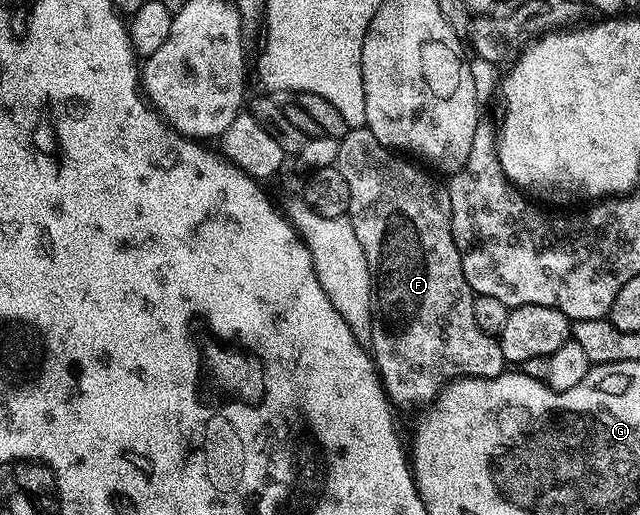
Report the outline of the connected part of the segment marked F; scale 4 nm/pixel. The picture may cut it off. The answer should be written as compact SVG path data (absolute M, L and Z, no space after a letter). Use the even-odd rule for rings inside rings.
M365 127L347 128L338 142L336 167L348 183L348 216L352 231L356 231L356 239L360 239L360 247L364 247L364 259L368 259L370 268L374 318L370 324L368 349L378 366L386 396L395 406L429 406L451 382L463 378L499 377L508 362L498 345L498 338L480 331L472 316L476 295L468 279L464 279L460 251L452 235L449 188L445 184L437 185L429 177L431 174L413 160L386 149Z

